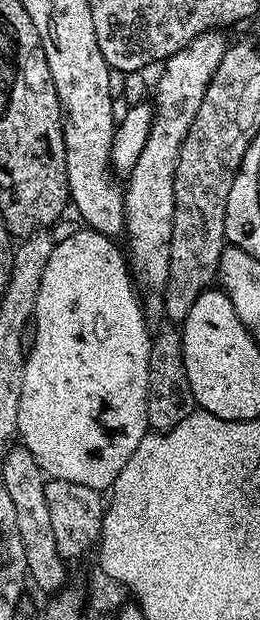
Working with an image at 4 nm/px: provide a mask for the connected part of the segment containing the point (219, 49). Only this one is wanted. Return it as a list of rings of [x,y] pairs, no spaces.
[[[205,32],[194,38],[188,46],[178,51],[174,56],[163,62],[164,74],[156,81],[156,105],[151,110],[152,126],[149,135],[146,136],[145,147],[134,163],[132,169],[126,173],[128,178],[123,186],[124,191],[124,232],[123,236],[128,237],[127,264],[130,266],[130,273],[136,277],[148,289],[163,290],[168,283],[168,264],[170,263],[170,239],[172,238],[172,224],[174,223],[174,175],[180,148],[184,137],[190,131],[190,123],[194,123],[194,115],[198,115],[198,107],[202,105],[202,95],[206,93],[206,87],[218,63],[222,63],[223,49],[226,44],[226,37],[223,32]]]

